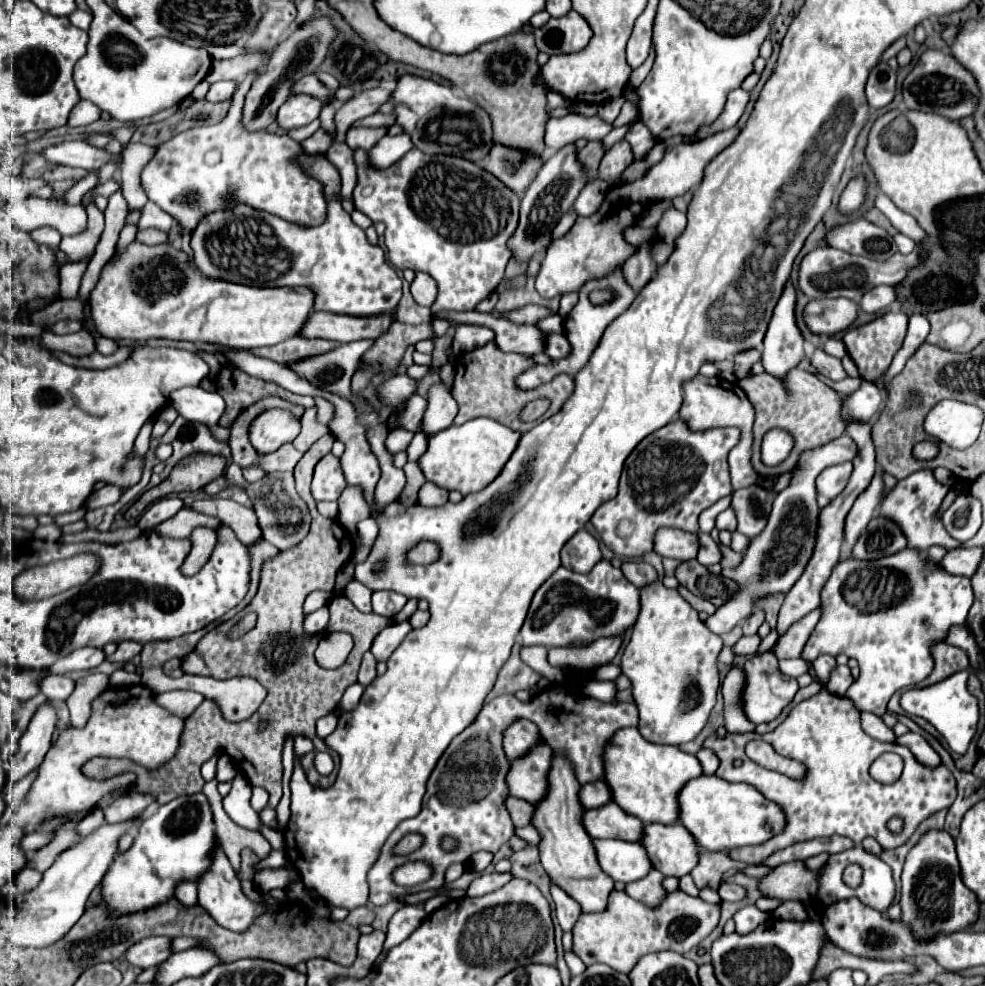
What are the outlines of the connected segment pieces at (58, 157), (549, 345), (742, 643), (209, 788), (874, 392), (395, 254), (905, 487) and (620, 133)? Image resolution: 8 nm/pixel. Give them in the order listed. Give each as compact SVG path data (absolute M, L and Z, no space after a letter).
M71 140L71 142L61 142L57 146L49 146L43 150L43 156L53 164L79 166L93 172L97 172L111 160L119 160L117 154L109 154L107 150L95 148L83 140Z
M547 334L545 338L545 354L549 358L563 358L569 352L567 338L563 334Z
M743 636L743 638L733 646L733 654L735 654L735 656L749 656L749 654L755 654L759 642L761 642L759 636Z
M215 778L206 782L203 786L203 794L207 796L207 800L211 804L217 840L221 842L223 852L227 854L231 866L235 870L239 870L239 852L241 852L241 848L253 848L259 858L265 858L271 852L271 844L267 842L265 836L253 834L251 830L245 830L245 828L239 828L235 822L229 820L229 816L225 814L225 810L221 806L223 798L218 792L217 785L218 781Z
M864 381L853 394L843 396L843 410L841 416L847 422L847 416L851 420L873 420L873 416L879 414L879 408L883 404L883 394L873 382Z
M411 148L399 162L385 170L373 170L367 162L365 150L355 150L355 162L355 208L367 214L373 222L381 220L387 226L385 246L389 250L389 262L395 268L421 270L437 282L437 298L431 304L431 314L473 310L477 302L495 290L511 256L507 252L507 240L511 232L515 232L515 224L519 220L519 200L511 190L495 184L483 168L469 160L457 156L427 156L417 148Z
M919 470L903 480L899 480L895 484L893 490L889 490L883 498L883 502L879 504L879 516L893 520L903 536L907 538L907 548L915 548L919 552L929 550L931 546L943 546L945 550L955 550L961 546L959 540L953 540L947 530L943 528L941 520L939 520L939 506L943 502L943 498L947 496L949 486L941 484L935 480L931 470Z
M627 126L617 128L617 132L609 132L609 134L602 139L605 152L608 151L616 142L619 142L621 138L625 138L625 132L627 132Z

